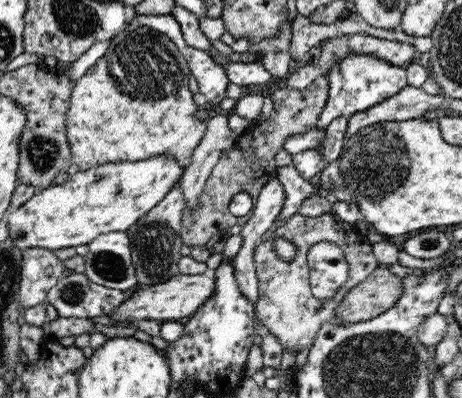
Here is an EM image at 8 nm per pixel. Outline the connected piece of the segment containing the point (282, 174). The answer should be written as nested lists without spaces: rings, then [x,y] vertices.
[[[292,163],[276,168],[276,177],[284,187],[284,202],[282,202],[281,212],[275,222],[285,223],[290,217],[298,213],[300,204],[304,202],[305,197],[311,191],[316,191],[316,186],[312,188]]]

